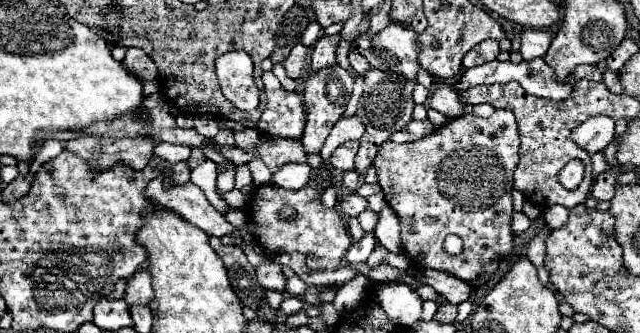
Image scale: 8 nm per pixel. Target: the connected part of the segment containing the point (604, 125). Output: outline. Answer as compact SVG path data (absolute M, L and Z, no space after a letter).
M608 116L588 118L572 132L572 140L588 154L602 152L614 140L614 120Z

